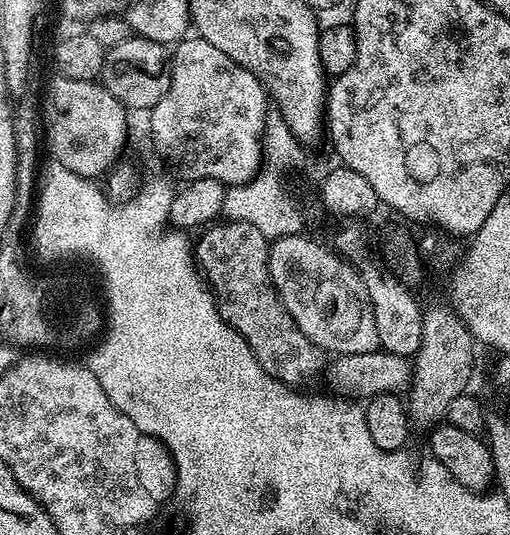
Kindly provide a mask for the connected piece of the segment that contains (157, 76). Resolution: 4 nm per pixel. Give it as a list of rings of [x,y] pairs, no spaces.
[[[131,35],[125,41],[107,48],[99,80],[125,108],[150,111],[165,97],[172,81],[169,50],[157,41]]]

